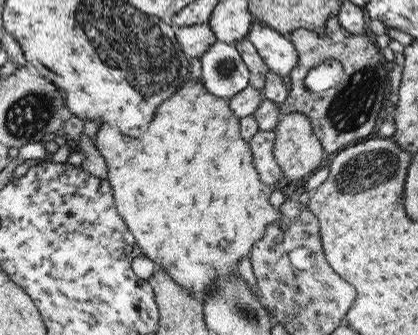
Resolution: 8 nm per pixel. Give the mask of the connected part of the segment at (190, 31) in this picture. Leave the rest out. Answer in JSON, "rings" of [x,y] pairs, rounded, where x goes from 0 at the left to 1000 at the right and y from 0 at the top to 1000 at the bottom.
{"rings":[[[495,69],[416,84],[414,99],[433,152],[455,176],[476,176],[498,137],[517,122],[517,110],[500,93]]]}

